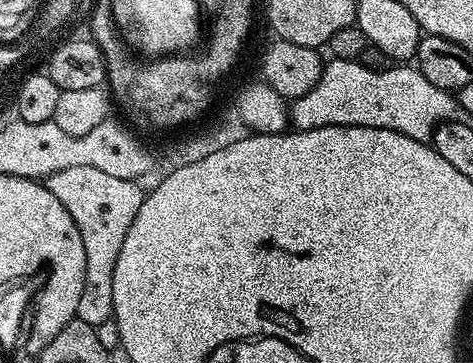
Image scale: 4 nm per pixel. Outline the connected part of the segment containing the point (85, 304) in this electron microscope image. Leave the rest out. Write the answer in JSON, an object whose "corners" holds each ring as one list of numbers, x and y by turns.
{"corners":[[72,166,69,170,57,170,57,174,46,177,47,188,65,206,69,218,85,242,85,286,81,290,81,299,77,301,75,315,78,320,97,328,99,324,112,319,113,310,113,270,117,267,117,258,121,255,121,246,125,243,125,234,141,210,145,195,142,183,125,178,113,178,102,170,93,170,93,166]]}

